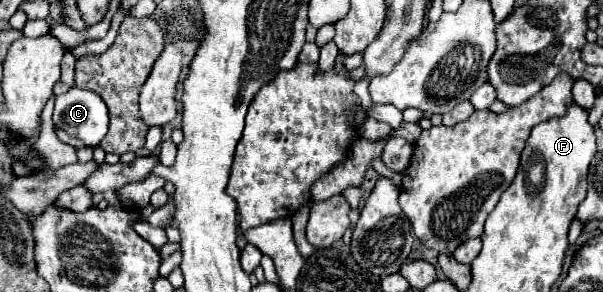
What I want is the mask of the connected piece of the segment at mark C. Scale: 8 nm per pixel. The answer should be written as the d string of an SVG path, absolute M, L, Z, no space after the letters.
M73 86L69 92L55 98L53 122L69 136L95 148L107 134L109 116L105 102L95 92Z

